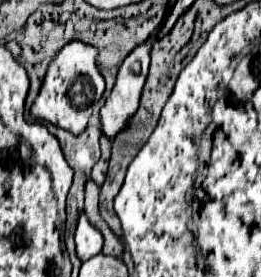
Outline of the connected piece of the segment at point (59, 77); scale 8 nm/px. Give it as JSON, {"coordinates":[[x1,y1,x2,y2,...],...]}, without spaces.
{"coordinates":[[79,39,65,43,47,67,37,99,33,101,29,111,31,117,59,125,71,131,73,135,81,135,89,123,95,101,103,95,105,89,105,79,97,67,97,53,99,51,95,51,93,45,83,43]]}

